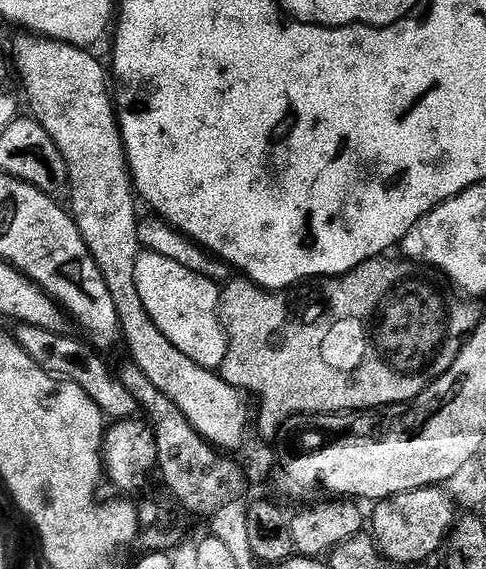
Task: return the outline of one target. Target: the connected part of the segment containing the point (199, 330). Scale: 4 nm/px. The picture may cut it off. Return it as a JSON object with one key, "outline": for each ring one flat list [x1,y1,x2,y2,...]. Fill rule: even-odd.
{"outline":[[147,250,137,258,135,284,149,316,164,336,198,365,219,369,226,350,226,336,218,318,219,285,209,277,189,273,188,268,160,253]]}

